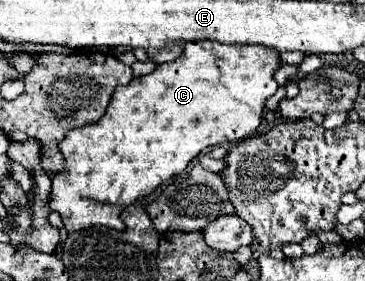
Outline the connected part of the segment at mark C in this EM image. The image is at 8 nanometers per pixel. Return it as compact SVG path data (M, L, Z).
M209 40L187 42L177 60L159 64L151 74L133 78L127 86L119 86L99 122L67 132L65 140L59 144L65 166L51 176L49 208L61 216L67 232L85 230L89 226L125 230L119 214L127 206L153 194L159 184L183 172L201 150L241 142L257 130L267 98L279 88L273 78L279 66L279 54L265 46L227 46Z

